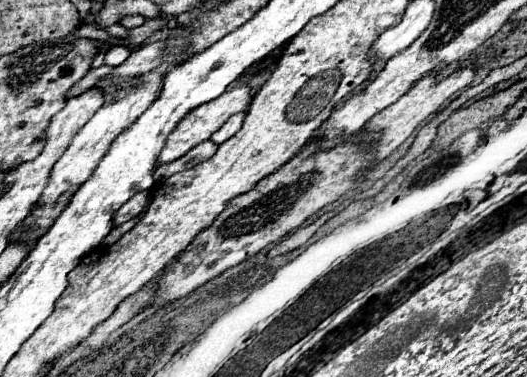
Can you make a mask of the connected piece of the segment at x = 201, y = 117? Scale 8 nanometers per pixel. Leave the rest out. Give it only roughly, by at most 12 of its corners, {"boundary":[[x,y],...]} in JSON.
{"boundary":[[235,87],[189,111],[165,141],[169,155],[197,147],[251,103]]}

